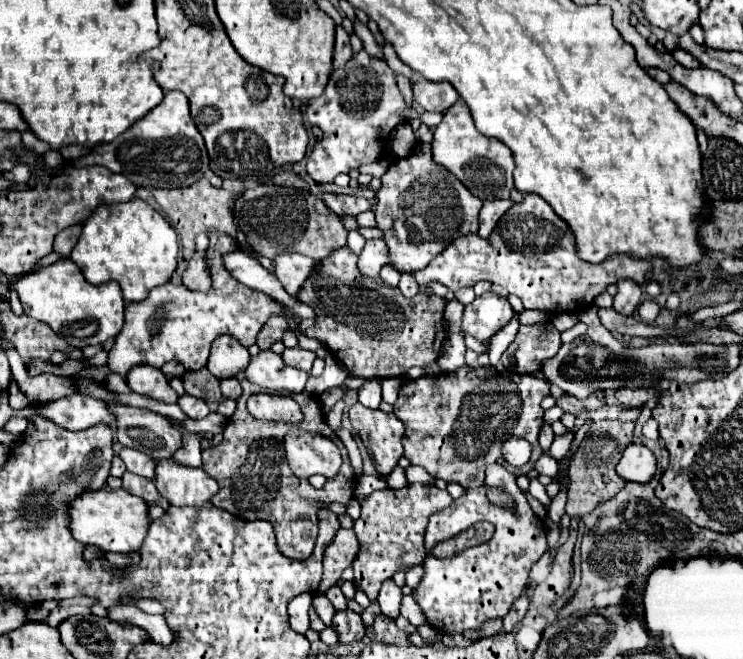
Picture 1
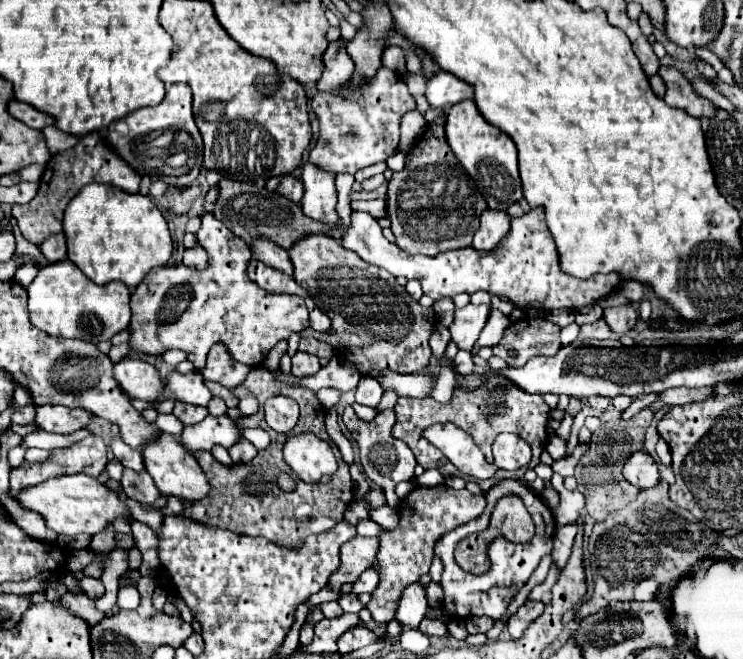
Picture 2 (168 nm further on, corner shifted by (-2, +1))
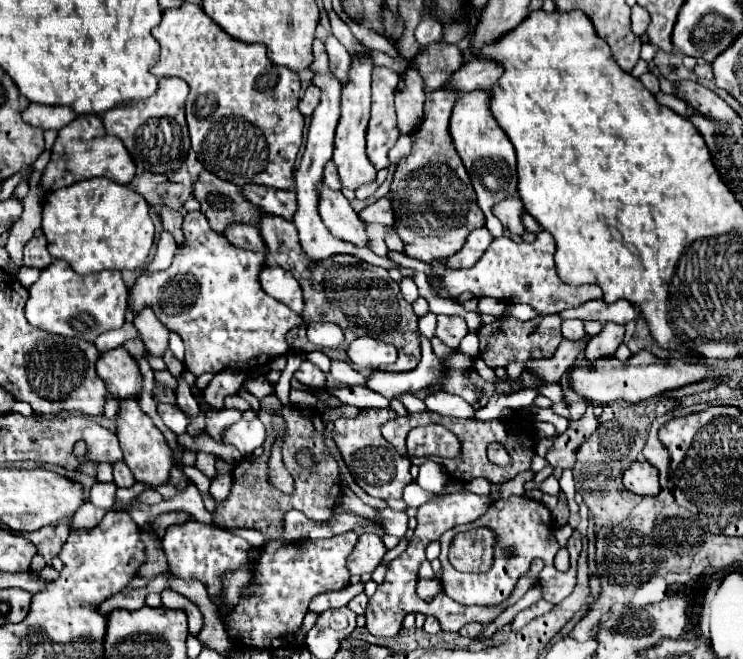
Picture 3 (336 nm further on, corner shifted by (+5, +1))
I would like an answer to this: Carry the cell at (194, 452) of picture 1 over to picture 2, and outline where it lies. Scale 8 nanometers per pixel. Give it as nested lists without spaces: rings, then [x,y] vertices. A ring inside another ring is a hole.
[[[208,415],[204,421],[184,427],[182,445],[190,453],[196,453],[200,449],[210,451],[214,445],[222,445],[230,449],[240,437],[242,437],[242,431],[238,429],[236,421],[232,421],[228,415],[222,415],[222,417]]]

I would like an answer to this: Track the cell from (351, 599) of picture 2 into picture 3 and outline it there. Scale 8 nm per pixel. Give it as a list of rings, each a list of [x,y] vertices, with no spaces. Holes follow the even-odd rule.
[[[365,593],[355,595],[355,597],[353,597],[353,599],[347,603],[347,607],[349,607],[351,611],[355,611],[357,615],[365,613],[365,607],[367,607],[367,595],[365,595]]]

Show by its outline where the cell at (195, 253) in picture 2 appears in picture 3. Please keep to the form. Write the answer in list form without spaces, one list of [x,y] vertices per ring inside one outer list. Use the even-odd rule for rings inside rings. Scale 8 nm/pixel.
[[[161,209],[159,211],[159,217],[163,221],[163,227],[175,237],[177,245],[185,243],[185,237],[183,237],[183,211],[171,211],[171,209]]]

